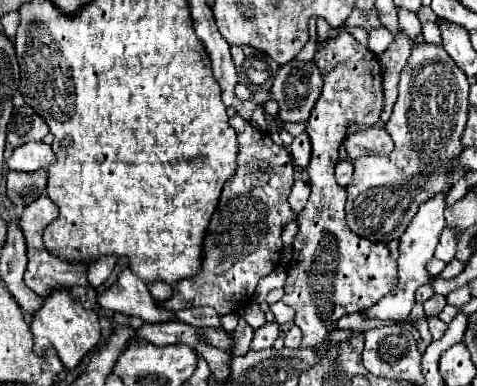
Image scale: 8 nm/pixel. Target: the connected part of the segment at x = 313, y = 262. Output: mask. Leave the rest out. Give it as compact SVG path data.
M342 32L338 38L328 40L326 44L318 46L314 56L318 70L322 72L324 86L322 94L312 108L312 114L306 124L306 134L312 144L312 160L308 166L308 184L310 184L310 198L306 208L298 214L298 236L292 242L292 264L288 268L288 278L284 284L284 298L282 302L294 308L294 324L302 330L302 344L300 348L318 348L318 344L328 340L328 334L336 330L336 322L354 312L364 312L372 308L380 298L384 298L396 286L396 260L390 258L386 244L370 242L356 236L348 224L344 214L346 204L346 188L338 186L334 178L334 166L338 162L338 148L350 124L358 126L376 126L382 112L382 68L368 48L360 46L350 32Z

